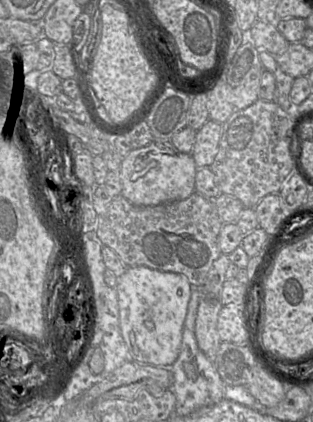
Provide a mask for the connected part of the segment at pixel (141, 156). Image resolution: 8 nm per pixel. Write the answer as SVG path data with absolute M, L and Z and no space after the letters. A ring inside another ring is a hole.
M154 140L147 146L132 149L122 160L120 167L121 194L136 206L157 206L185 200L195 192L197 169L191 154L179 152L170 140Z

